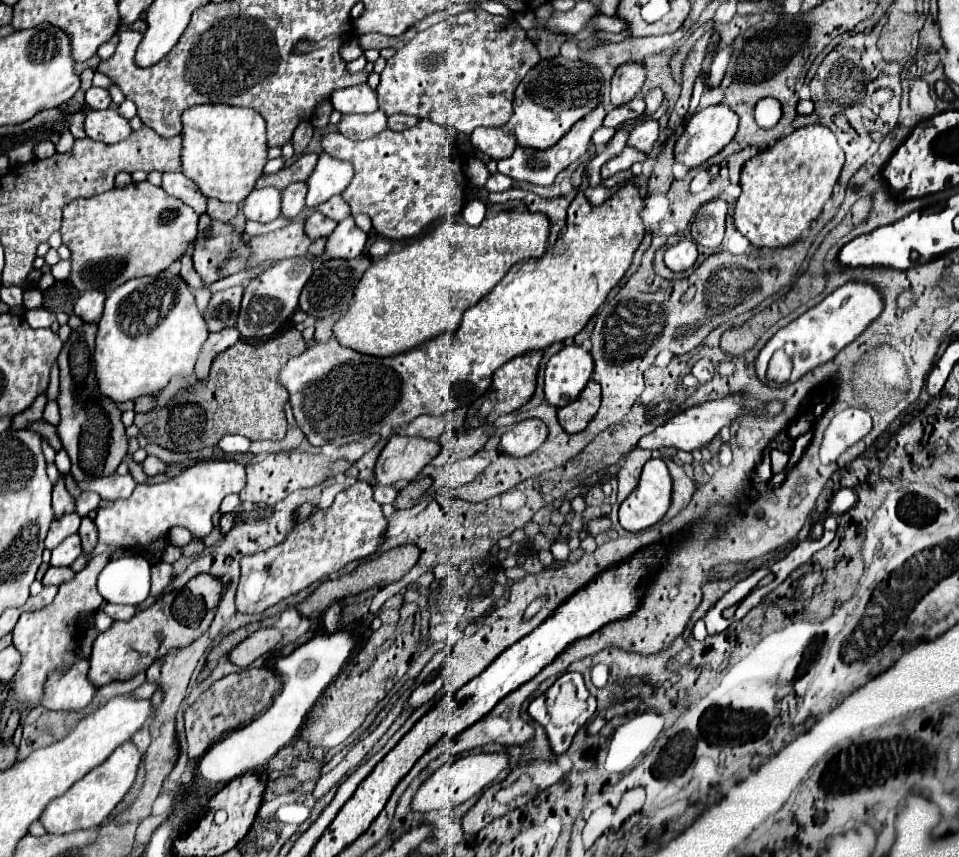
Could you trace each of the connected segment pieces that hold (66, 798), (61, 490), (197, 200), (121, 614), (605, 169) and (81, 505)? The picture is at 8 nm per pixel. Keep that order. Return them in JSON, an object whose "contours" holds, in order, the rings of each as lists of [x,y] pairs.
{"contours":[[[[131,742],[121,744],[105,762],[101,762],[101,766],[95,766],[89,774],[85,774],[85,778],[75,782],[61,798],[49,802],[49,806],[45,806],[45,810],[41,812],[39,822],[49,834],[69,834],[81,828],[97,828],[129,792],[137,776],[139,762],[141,752],[137,750],[137,746]]],[[[63,474],[53,484],[53,510],[55,510],[55,518],[61,518],[61,514],[75,512],[75,498],[67,492]]],[[[165,172],[161,188],[169,196],[175,196],[175,198],[187,202],[199,216],[205,212],[207,198],[201,194],[201,190],[197,188],[197,184],[191,178],[183,176],[181,172]]],[[[105,604],[103,612],[113,620],[129,620],[135,614],[135,606],[121,606],[121,604]]],[[[625,146],[621,154],[613,156],[609,162],[605,162],[601,166],[601,180],[607,180],[609,176],[613,176],[615,172],[621,172],[621,170],[629,170],[635,162],[645,162],[647,156],[641,152],[641,150],[635,150],[635,148],[629,148]]],[[[83,492],[77,498],[77,514],[79,516],[87,516],[87,512],[95,510],[99,506],[99,502],[101,502],[99,494],[95,494],[95,492]]]]}

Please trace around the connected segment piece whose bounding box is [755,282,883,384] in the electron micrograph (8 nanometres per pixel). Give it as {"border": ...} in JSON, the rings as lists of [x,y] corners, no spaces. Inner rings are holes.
{"border":[[[849,282],[829,294],[823,302],[809,308],[805,314],[779,328],[773,338],[761,348],[755,358],[755,372],[761,382],[767,384],[767,368],[769,360],[777,350],[783,350],[791,360],[791,378],[789,382],[797,382],[811,368],[831,360],[839,350],[843,350],[849,342],[853,342],[883,310],[883,298],[873,290],[873,286],[865,286],[865,282]]]}

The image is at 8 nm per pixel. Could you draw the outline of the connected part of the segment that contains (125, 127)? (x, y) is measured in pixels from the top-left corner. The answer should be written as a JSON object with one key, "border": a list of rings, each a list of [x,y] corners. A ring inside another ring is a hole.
{"border":[[[107,108],[99,112],[93,110],[87,114],[85,132],[91,140],[103,144],[115,144],[119,140],[125,140],[131,134],[131,126],[123,116],[119,116],[119,112]]]}

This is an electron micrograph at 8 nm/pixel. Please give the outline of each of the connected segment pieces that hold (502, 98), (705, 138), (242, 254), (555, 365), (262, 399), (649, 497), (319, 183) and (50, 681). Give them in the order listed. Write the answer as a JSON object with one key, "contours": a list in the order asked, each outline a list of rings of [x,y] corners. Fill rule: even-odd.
{"contours":[[[[467,10],[419,32],[409,44],[397,50],[393,58],[387,60],[377,86],[379,108],[387,116],[411,114],[463,134],[471,134],[477,126],[505,126],[513,114],[513,94],[517,84],[539,62],[541,56],[533,40],[529,38],[527,44],[527,32],[513,24],[511,18],[495,18],[485,10]]],[[[725,104],[719,106],[709,106],[705,110],[695,112],[683,126],[681,136],[675,142],[675,150],[673,150],[673,158],[675,162],[685,164],[687,168],[695,168],[701,166],[703,162],[707,162],[711,156],[715,156],[717,152],[721,152],[735,136],[737,132],[737,124],[739,124],[739,116]]],[[[213,220],[205,240],[195,246],[193,266],[205,284],[213,284],[245,270],[245,258],[249,258],[249,248],[243,242],[243,234],[225,222]]],[[[573,344],[559,350],[545,370],[545,402],[561,408],[573,402],[593,374],[593,356]]],[[[295,328],[279,338],[265,342],[237,342],[215,356],[207,380],[197,380],[197,384],[179,390],[165,406],[153,412],[137,414],[135,426],[149,442],[173,452],[195,452],[205,446],[215,446],[227,432],[241,434],[249,440],[281,440],[287,432],[287,420],[283,412],[283,404],[287,402],[287,390],[279,384],[277,376],[279,370],[285,366],[285,362],[295,356],[301,356],[305,348],[307,344],[301,332]]],[[[651,458],[643,466],[637,488],[621,502],[621,526],[629,532],[657,524],[671,502],[672,479],[661,458]]],[[[319,154],[317,166],[307,180],[307,206],[315,208],[317,204],[325,202],[327,198],[341,194],[349,182],[353,180],[353,166],[329,154]]],[[[87,658],[77,660],[69,670],[65,670],[65,674],[61,674],[61,670],[53,670],[43,686],[45,694],[41,706],[47,710],[85,708],[95,694],[95,686],[89,682],[87,670],[89,670]]]]}

